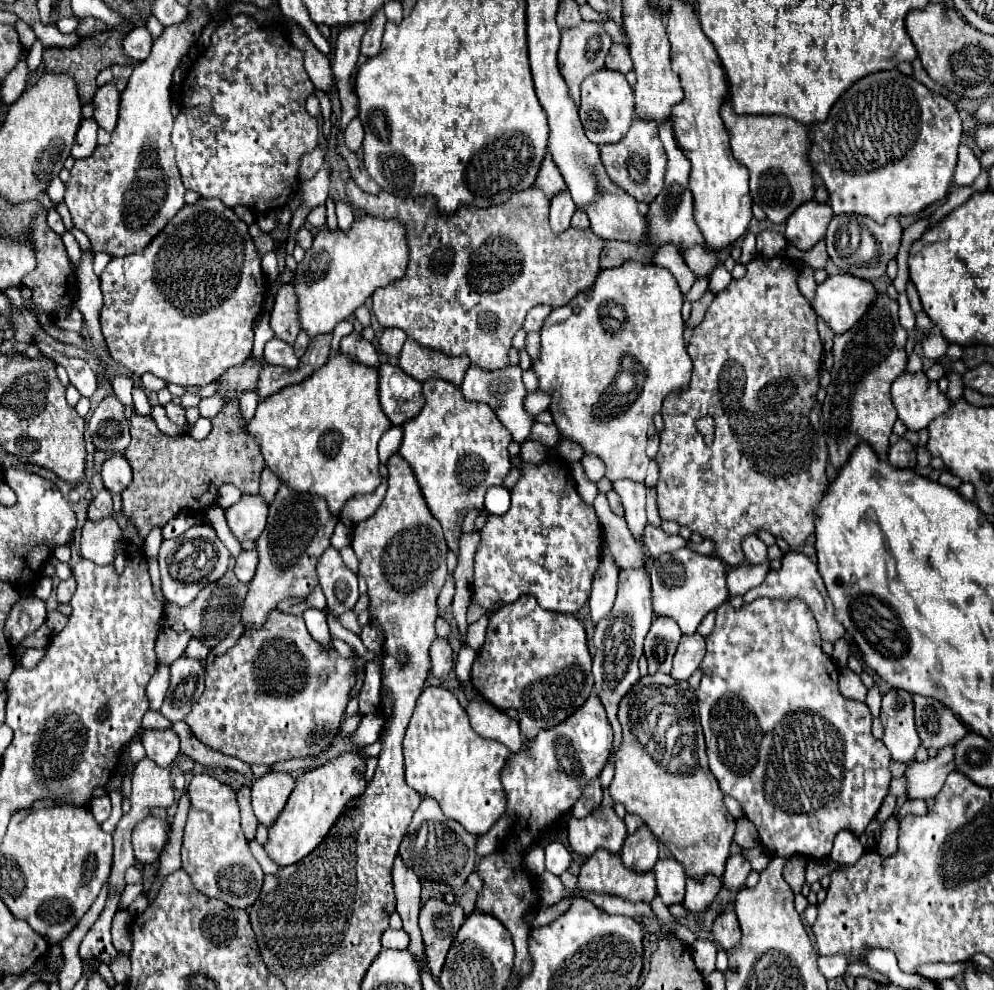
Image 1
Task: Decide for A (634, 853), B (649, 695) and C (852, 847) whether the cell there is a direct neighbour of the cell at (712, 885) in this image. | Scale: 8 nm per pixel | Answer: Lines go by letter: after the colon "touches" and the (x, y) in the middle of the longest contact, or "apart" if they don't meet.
A: apart
B: touches (704, 878)
C: apart

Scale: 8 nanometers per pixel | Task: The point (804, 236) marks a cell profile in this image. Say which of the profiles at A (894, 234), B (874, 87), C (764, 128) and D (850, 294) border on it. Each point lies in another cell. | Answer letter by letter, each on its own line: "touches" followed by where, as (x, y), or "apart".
A: touches (827, 227)
B: touches (831, 208)
C: touches (798, 207)
D: apart

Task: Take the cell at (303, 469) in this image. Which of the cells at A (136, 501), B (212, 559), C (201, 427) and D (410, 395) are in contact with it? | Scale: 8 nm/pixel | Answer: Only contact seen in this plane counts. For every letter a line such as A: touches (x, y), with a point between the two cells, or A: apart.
A: touches (256, 443)
B: apart
C: apart
D: touches (379, 399)

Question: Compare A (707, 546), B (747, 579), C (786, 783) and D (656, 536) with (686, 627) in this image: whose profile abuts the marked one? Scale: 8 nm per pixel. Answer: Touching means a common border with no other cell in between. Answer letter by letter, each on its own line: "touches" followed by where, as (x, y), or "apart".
A: touches (698, 553)
B: touches (726, 582)
C: touches (721, 605)
D: touches (667, 552)

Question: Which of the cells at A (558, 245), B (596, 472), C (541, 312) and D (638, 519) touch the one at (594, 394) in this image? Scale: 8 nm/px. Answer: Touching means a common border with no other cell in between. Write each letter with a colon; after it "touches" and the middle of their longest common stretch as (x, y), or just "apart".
A: touches (579, 291)
B: touches (600, 459)
C: touches (545, 320)
D: touches (629, 479)

